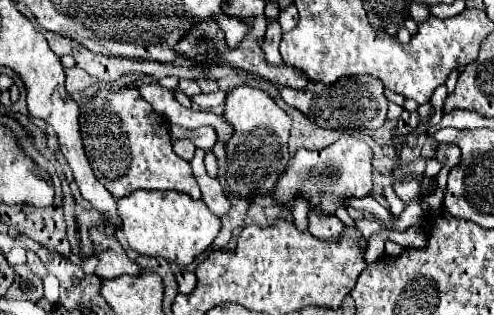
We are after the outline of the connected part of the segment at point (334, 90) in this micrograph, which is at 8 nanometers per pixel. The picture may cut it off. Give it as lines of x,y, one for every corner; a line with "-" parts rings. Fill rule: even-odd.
342,77
332,85
310,81
304,89
280,87
280,97
288,107
298,109
306,119
310,119
318,127
336,131
376,131
384,125
388,111
384,85
374,77

